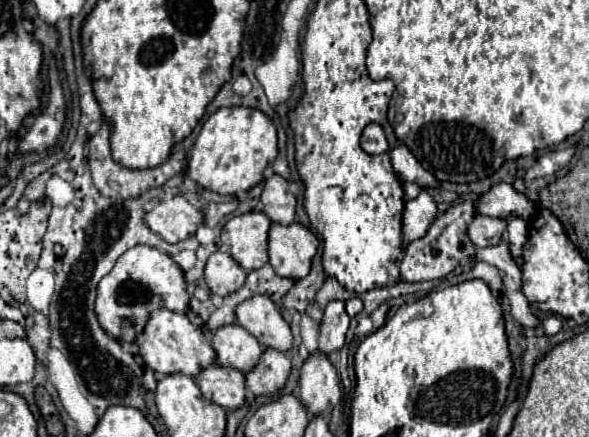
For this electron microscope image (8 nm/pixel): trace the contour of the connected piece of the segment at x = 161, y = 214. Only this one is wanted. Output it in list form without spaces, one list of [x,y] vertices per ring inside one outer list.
[[[177,194],[167,202],[155,204],[145,214],[145,222],[165,242],[177,244],[193,236],[197,228],[205,224],[205,216],[201,208],[191,204],[191,200],[187,200],[183,194]]]

